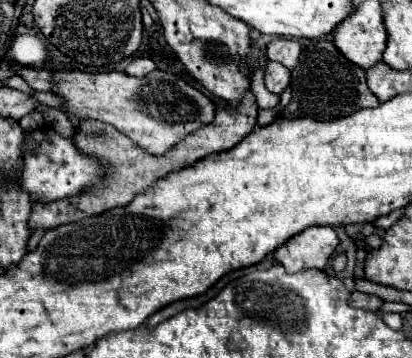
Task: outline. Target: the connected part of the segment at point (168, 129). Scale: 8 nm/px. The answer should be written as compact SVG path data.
M154 70L144 78L134 78L124 72L86 74L86 72L52 72L52 94L64 100L64 110L78 120L100 120L114 126L118 132L134 140L150 154L164 154L182 136L210 124L214 120L212 100L188 84L184 78Z

